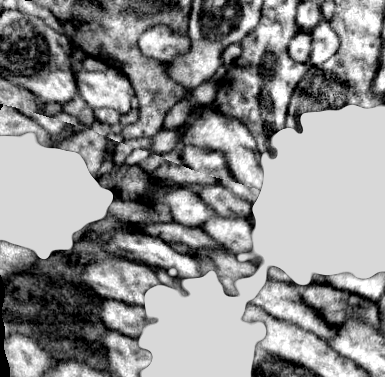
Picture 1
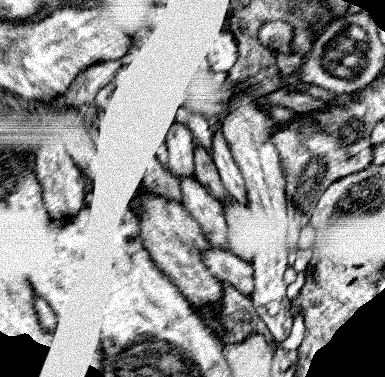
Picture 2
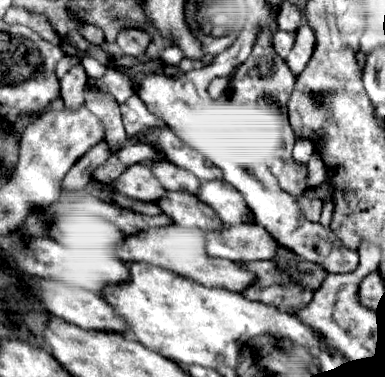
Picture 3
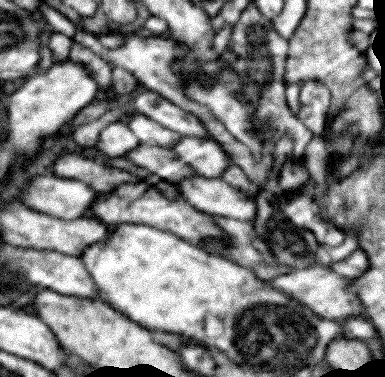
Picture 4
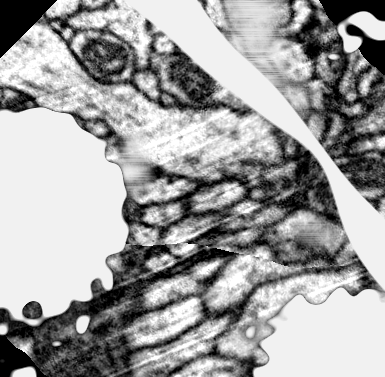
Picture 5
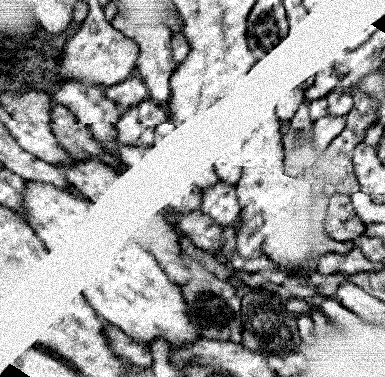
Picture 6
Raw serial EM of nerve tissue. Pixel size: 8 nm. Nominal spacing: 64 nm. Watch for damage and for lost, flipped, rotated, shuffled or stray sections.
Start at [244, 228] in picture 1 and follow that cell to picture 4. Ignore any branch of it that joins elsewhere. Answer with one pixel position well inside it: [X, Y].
[162, 160]

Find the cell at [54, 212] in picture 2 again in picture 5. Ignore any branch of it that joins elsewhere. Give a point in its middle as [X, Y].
[151, 365]

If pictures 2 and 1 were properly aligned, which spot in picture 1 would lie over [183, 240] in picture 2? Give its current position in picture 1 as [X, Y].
[226, 267]

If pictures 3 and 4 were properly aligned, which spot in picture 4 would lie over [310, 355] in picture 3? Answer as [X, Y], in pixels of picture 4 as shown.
[306, 319]

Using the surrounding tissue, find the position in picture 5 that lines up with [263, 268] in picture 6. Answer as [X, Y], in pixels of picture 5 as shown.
[294, 174]

